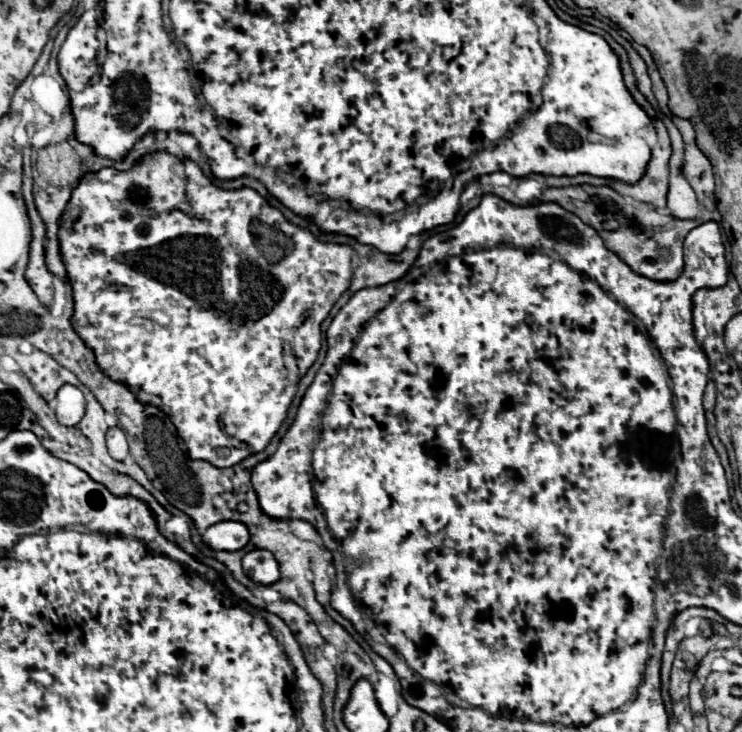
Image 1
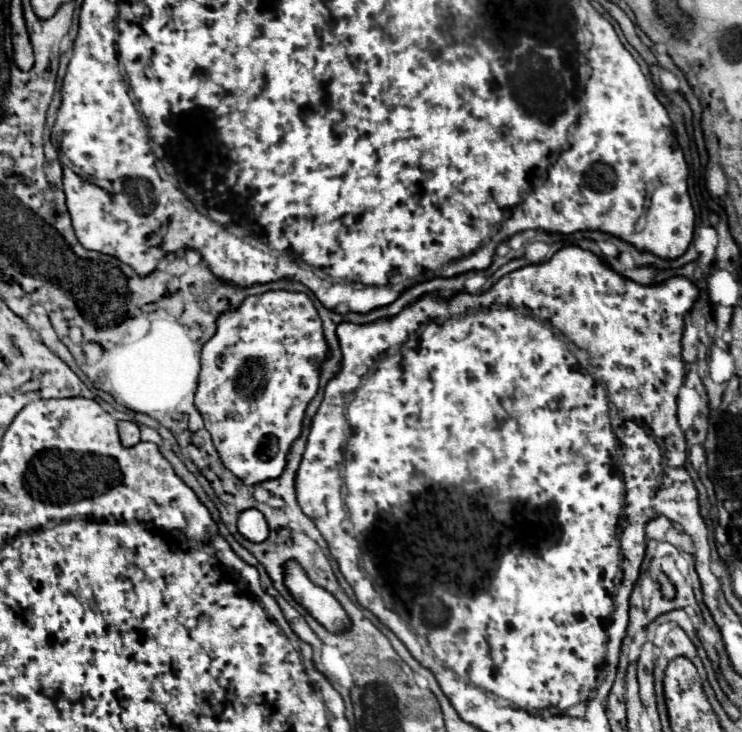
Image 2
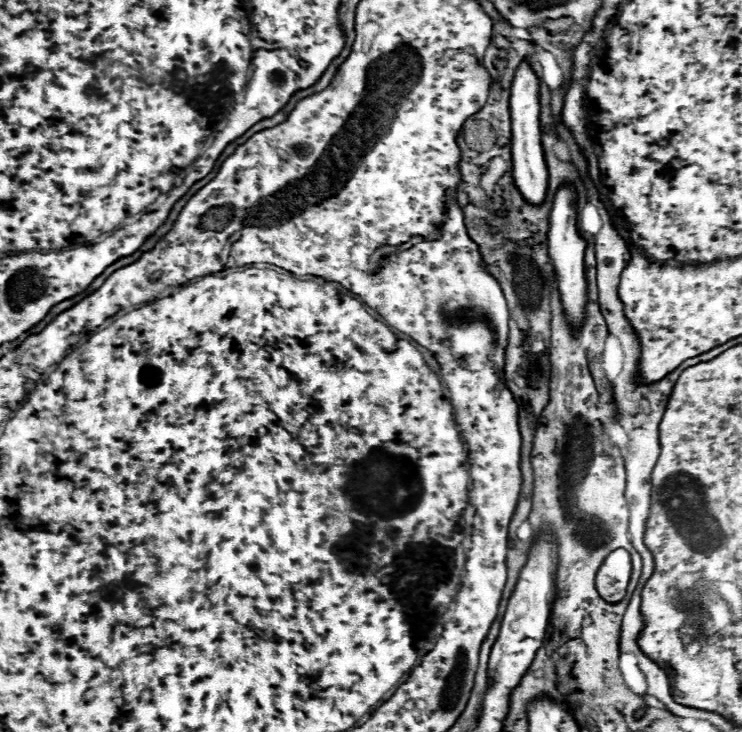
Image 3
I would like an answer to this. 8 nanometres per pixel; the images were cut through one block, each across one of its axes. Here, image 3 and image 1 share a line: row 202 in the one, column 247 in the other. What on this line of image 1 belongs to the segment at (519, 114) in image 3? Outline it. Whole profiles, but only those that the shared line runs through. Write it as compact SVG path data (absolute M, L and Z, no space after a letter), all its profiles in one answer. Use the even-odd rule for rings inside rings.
M218 522L202 534L202 540L212 550L240 550L250 540L250 534L240 522Z

